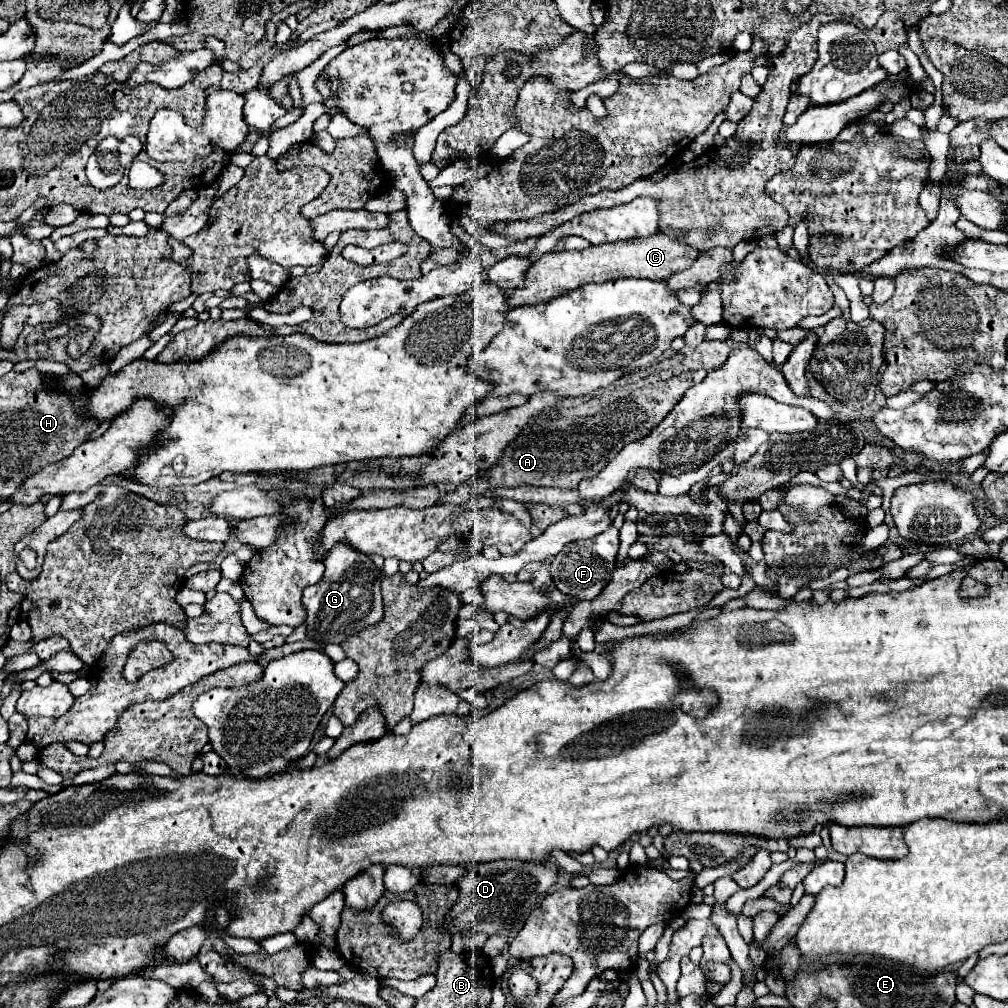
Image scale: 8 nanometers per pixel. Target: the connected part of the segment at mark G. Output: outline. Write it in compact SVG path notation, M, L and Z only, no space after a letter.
M334 545L332 553L324 559L324 575L316 585L310 585L302 593L302 603L306 609L306 637L318 641L320 645L342 643L350 635L376 625L384 617L382 593L380 593L380 569L354 549L344 545Z

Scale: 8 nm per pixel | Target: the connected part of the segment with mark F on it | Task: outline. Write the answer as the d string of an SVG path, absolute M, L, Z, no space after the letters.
M610 525L602 535L596 535L588 541L574 541L572 545L566 545L564 551L560 551L552 563L550 563L550 575L558 591L570 597L582 599L594 599L612 579L612 571L616 567L616 555L618 555L618 529Z

